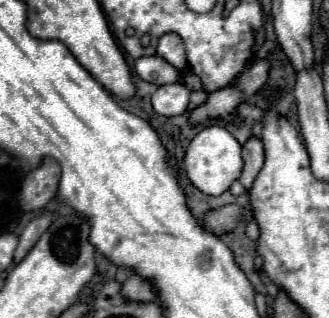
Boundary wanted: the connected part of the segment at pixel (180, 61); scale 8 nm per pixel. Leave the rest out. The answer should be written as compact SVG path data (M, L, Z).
M166 33L158 41L156 55L164 57L168 63L172 63L178 71L184 71L188 67L186 55L184 55L184 43L176 33Z

